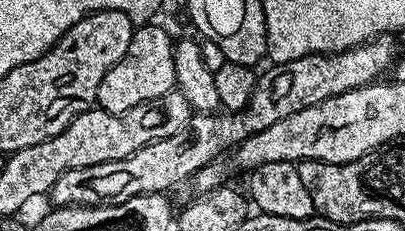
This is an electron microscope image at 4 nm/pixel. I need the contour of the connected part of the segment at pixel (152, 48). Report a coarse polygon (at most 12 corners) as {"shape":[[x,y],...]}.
{"shape":[[136,27],[96,105],[120,116],[176,87],[175,40]]}

